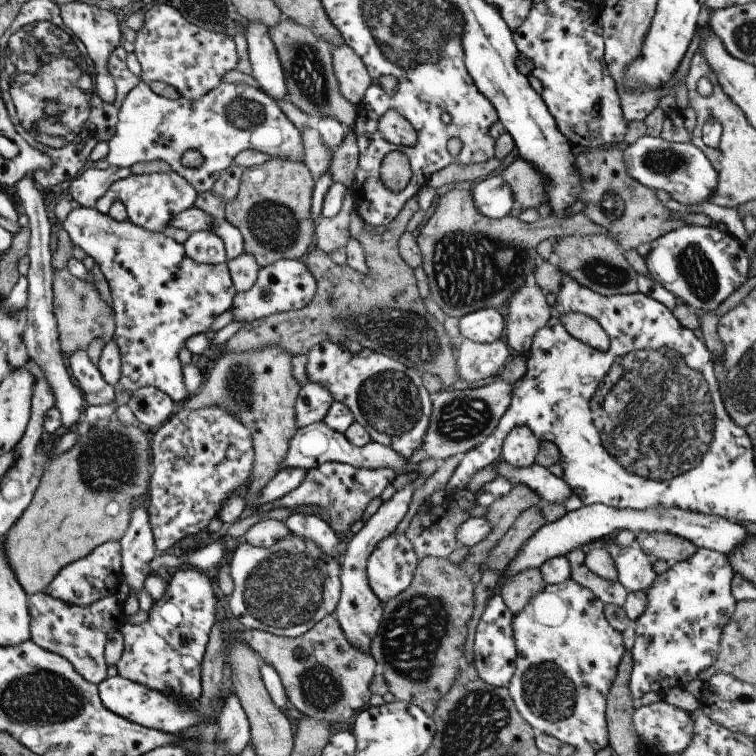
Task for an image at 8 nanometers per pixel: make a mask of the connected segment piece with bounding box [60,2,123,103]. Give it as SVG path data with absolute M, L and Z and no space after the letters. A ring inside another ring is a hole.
M73 2L62 5L60 14L64 24L84 43L88 56L94 66L96 80L95 92L102 101L112 103L116 99L117 90L114 79L108 70L108 59L112 51L121 45L123 40L123 14L109 11L99 6L90 6L86 3Z

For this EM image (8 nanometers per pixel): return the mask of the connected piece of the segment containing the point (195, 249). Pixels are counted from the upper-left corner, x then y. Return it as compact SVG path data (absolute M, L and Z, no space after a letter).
M212 230L190 233L183 245L186 254L197 263L217 265L227 262L225 244Z

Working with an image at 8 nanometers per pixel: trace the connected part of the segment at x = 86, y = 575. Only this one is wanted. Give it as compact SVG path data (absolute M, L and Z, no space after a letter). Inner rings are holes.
M108 541L97 546L88 556L70 563L52 579L46 592L64 602L88 606L106 596L114 595L122 584L121 544Z

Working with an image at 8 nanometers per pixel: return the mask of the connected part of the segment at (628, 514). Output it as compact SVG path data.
M602 503L582 505L578 510L567 511L558 520L546 523L540 527L526 542L522 544L516 556L508 563L503 574L500 574L497 585L500 587L511 580L513 576L528 569L540 569L541 566L554 557L566 557L569 552L576 550L596 540L604 540L614 532L624 529L649 533L670 533L689 540L697 547L704 547L726 555L737 549L745 538L750 536L744 527L730 522L727 518L716 515L702 514L691 510L682 510L676 507L656 507L646 510L617 509Z

